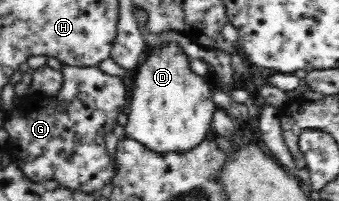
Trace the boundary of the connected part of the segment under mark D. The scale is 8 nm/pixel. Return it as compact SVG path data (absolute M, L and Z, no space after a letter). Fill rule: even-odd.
M177 43L159 44L150 47L148 58L137 68L133 91L129 105L128 122L124 126L127 137L145 146L145 149L164 156L165 154L182 154L194 150L207 138L214 136L211 130L213 114L217 109L212 101L214 83L211 78L197 76L191 72L190 57Z

